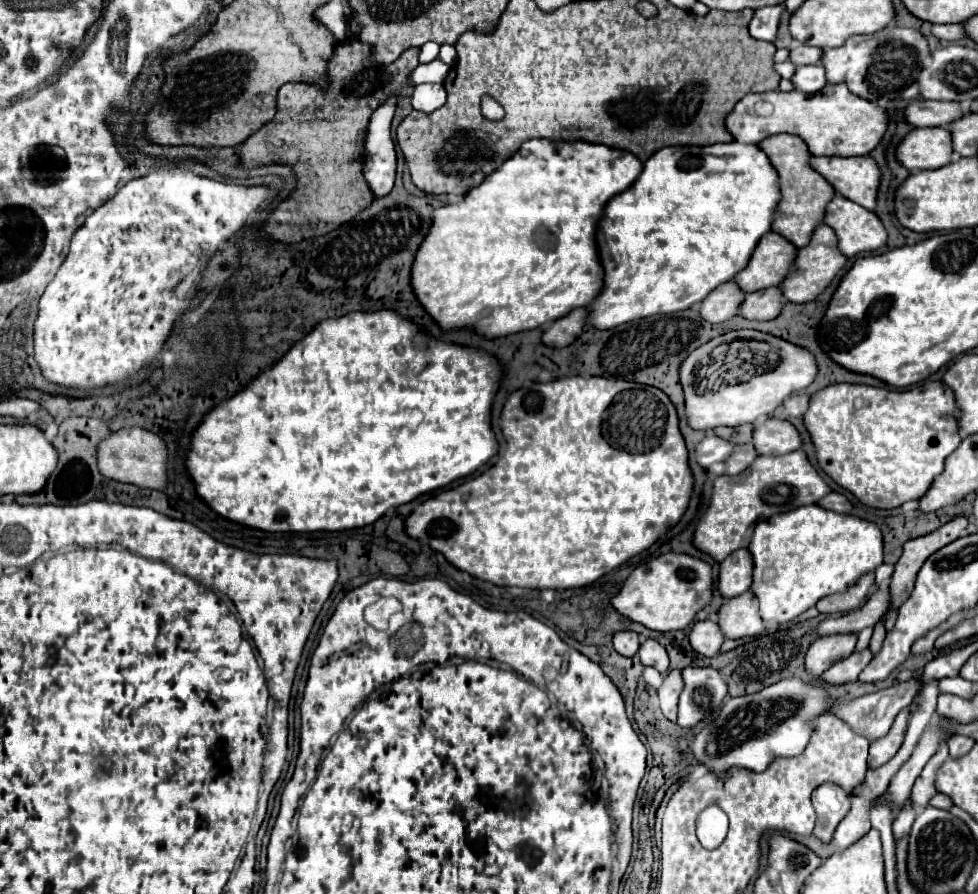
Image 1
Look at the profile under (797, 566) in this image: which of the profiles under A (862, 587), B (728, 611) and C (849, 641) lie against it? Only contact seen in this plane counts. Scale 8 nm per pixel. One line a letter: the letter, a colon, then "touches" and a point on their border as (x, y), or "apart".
A: touches (846, 589)
B: touches (758, 605)
C: apart

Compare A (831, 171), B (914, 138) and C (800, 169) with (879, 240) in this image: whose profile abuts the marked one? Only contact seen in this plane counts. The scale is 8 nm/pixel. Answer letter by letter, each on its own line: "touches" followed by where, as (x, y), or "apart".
A: touches (854, 202)
B: apart
C: touches (824, 208)

